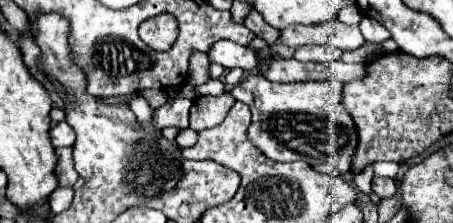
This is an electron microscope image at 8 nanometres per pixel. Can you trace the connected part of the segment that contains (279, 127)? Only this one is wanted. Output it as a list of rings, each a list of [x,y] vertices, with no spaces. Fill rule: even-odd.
[[[250,74],[246,80],[238,82],[230,94],[250,106],[252,122],[248,138],[266,158],[276,162],[304,160],[310,166],[326,162],[336,166],[340,174],[350,170],[350,154],[354,154],[358,138],[346,110],[342,130],[342,84],[338,80],[278,84],[268,82],[262,74]]]

